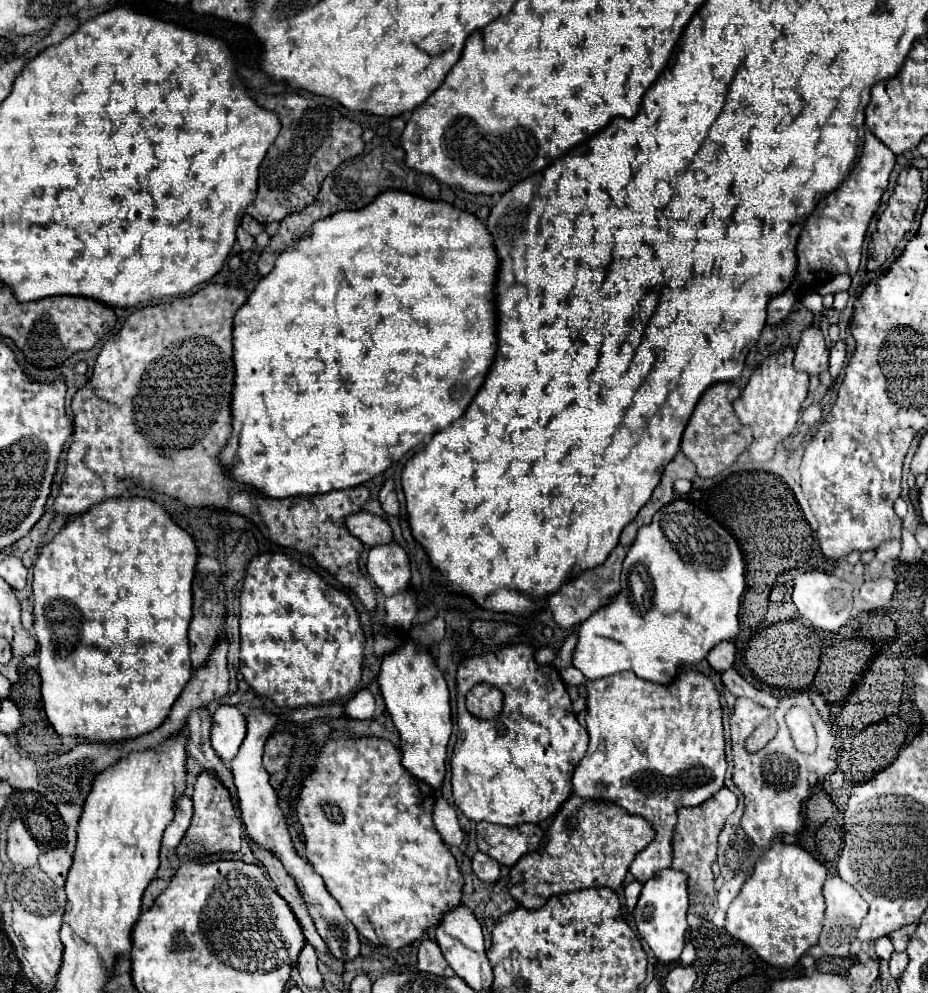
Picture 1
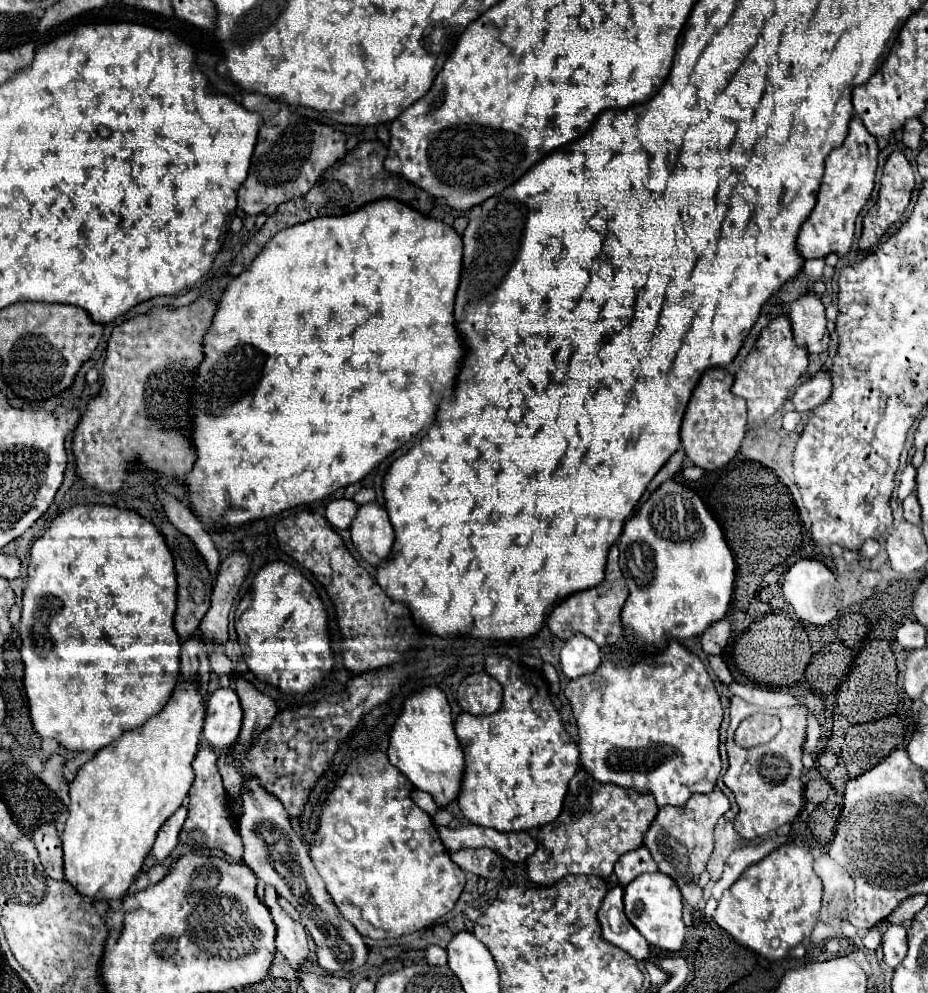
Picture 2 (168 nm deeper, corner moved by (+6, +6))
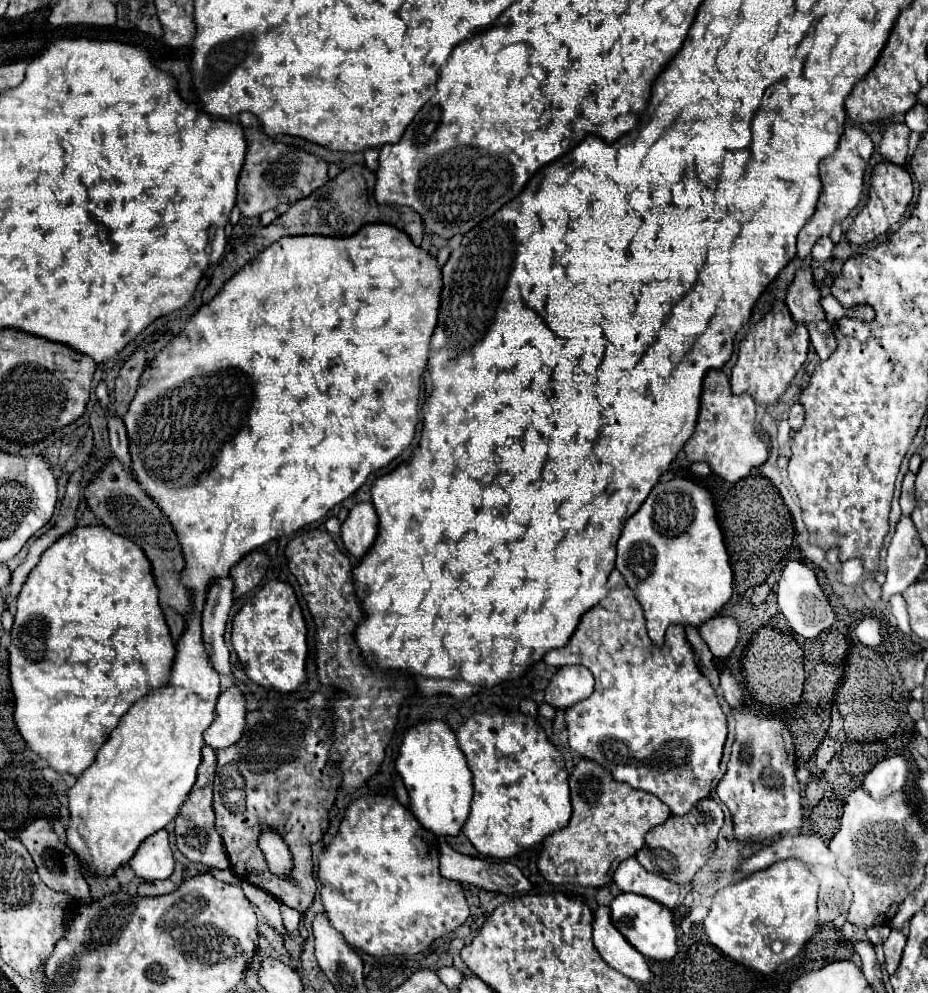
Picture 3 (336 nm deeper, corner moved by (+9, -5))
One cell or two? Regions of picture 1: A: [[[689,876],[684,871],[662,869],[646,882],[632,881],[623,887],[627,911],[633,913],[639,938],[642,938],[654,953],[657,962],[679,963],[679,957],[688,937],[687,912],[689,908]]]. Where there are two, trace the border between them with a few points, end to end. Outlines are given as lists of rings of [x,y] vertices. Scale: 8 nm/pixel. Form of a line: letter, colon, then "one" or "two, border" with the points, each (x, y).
A: two, border (643, 882), (638, 897), (632, 912)

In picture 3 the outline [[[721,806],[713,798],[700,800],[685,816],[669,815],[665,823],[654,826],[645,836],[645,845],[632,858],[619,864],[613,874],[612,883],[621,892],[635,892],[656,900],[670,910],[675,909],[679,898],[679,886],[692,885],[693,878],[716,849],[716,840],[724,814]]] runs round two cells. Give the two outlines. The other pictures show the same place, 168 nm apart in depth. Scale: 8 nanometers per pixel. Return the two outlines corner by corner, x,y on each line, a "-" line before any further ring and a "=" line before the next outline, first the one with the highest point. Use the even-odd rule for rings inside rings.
707,797
685,816
669,815
663,825
654,826
647,832
645,845
634,857
652,874
663,876
679,886
692,885
696,872
707,864
715,852
717,836
724,822
723,813
719,803
=
635,857
627,858
619,864
613,874
612,883
623,893
635,892
652,898
656,903
661,903
670,910
678,905
679,885
645,870

